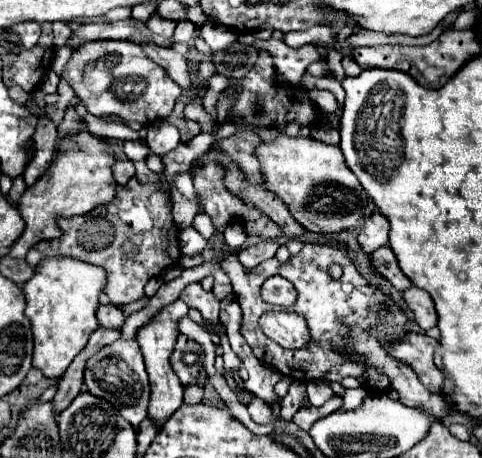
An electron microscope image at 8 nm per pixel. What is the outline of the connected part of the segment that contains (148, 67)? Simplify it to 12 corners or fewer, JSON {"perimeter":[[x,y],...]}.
{"perimeter":[[90,41],[62,77],[86,111],[166,119],[182,89],[132,41]]}

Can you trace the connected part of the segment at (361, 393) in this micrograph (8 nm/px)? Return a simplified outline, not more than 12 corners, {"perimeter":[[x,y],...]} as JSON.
{"perimeter":[[362,387],[344,393],[344,407],[356,409],[366,397]]}

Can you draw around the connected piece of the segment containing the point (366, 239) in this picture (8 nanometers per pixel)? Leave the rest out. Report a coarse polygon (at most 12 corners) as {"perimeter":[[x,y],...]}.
{"perimeter":[[372,213],[362,225],[358,245],[364,253],[388,243],[390,223]]}

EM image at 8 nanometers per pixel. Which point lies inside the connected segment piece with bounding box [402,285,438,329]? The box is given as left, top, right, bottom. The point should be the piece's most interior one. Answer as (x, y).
(420, 303)

